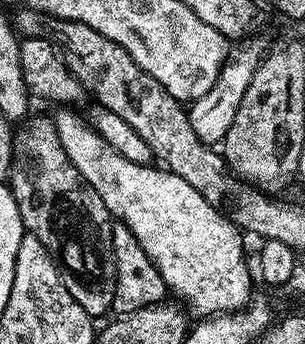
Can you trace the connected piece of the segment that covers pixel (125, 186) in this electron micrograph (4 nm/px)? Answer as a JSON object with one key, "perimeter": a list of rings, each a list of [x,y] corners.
{"perimeter":[[[63,106],[58,111],[59,113],[54,113],[53,116],[55,127],[59,129],[57,138],[61,138],[61,146],[65,146],[69,154],[69,162],[73,162],[73,166],[77,166],[85,182],[89,182],[93,190],[101,194],[101,202],[105,202],[112,217],[118,223],[129,226],[129,230],[133,230],[133,238],[141,242],[145,254],[149,254],[161,278],[165,278],[168,293],[172,297],[180,296],[175,298],[182,301],[189,309],[190,315],[195,318],[210,318],[224,312],[246,309],[253,299],[251,293],[253,277],[250,270],[245,267],[244,233],[230,215],[219,216],[220,209],[212,206],[208,200],[203,200],[201,194],[197,194],[193,186],[185,182],[185,178],[165,174],[164,169],[159,166],[141,166],[137,162],[123,159],[123,155],[115,152],[113,146],[105,142],[100,132],[89,126],[84,117],[83,121],[75,110]]]}

